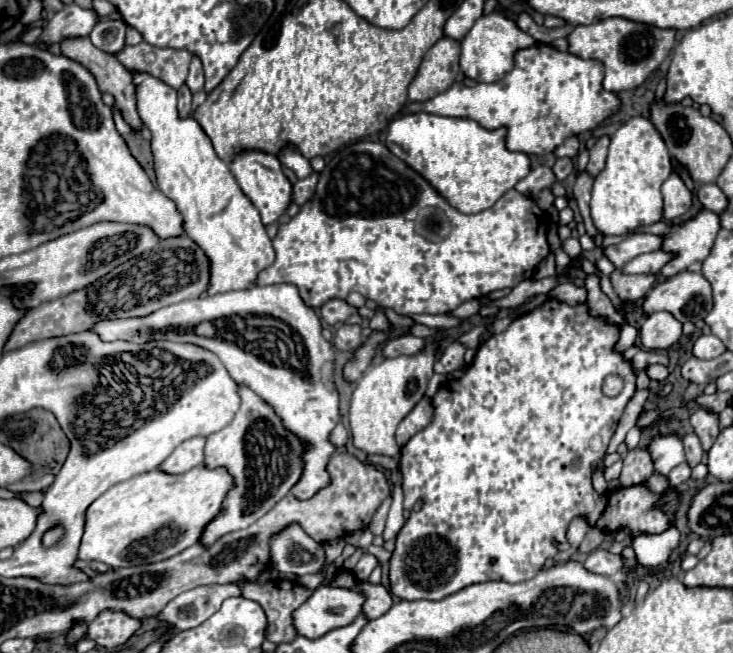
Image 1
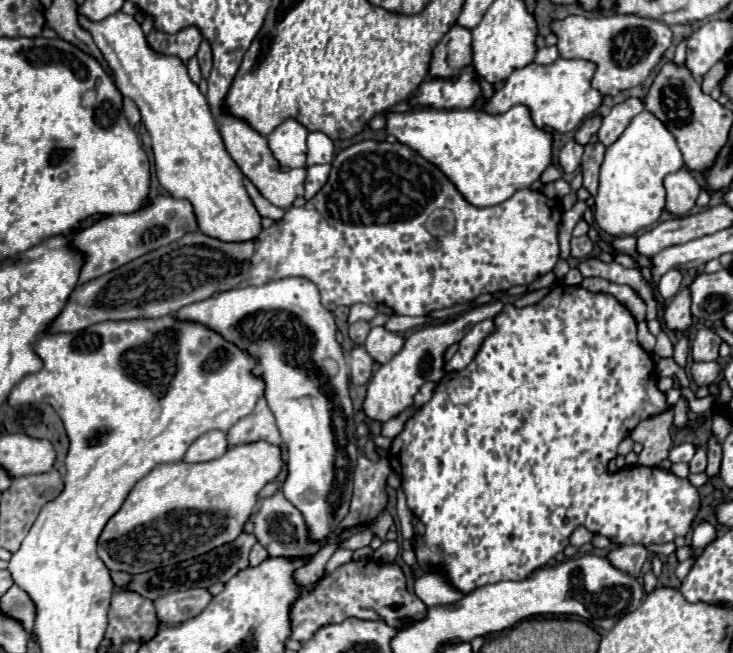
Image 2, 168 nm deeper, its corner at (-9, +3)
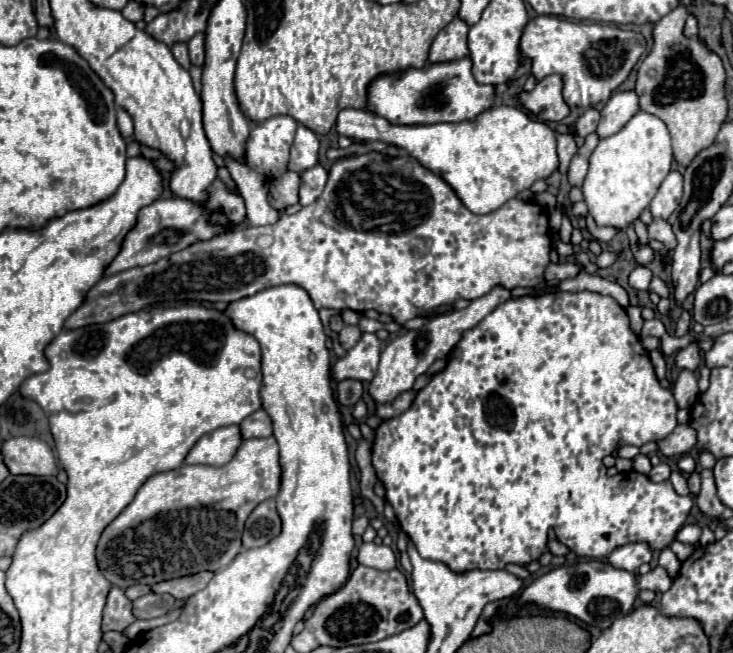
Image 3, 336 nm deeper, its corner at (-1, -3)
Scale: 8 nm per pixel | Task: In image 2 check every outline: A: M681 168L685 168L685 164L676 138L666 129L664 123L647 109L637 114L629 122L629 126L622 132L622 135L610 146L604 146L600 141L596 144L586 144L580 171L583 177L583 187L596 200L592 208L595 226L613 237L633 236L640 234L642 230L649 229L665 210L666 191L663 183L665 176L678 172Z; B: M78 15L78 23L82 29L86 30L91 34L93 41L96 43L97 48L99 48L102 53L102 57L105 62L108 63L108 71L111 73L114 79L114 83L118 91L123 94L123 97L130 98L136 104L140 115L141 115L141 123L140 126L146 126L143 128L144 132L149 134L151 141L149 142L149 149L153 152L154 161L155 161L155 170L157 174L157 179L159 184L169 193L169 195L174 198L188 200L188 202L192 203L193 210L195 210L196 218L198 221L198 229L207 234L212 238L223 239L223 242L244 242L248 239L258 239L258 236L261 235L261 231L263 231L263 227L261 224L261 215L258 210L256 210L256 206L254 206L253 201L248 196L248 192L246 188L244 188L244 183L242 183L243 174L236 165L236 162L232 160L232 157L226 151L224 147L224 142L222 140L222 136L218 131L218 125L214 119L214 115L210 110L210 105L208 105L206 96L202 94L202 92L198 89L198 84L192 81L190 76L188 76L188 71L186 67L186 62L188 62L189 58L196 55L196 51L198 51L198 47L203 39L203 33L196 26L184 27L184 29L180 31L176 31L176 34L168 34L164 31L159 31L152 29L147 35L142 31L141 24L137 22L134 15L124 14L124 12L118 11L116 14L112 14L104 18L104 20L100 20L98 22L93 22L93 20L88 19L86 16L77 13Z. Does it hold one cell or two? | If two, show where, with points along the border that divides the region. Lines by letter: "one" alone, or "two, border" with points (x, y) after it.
A: two, border (607, 147), (599, 166), (595, 196)
B: two, border (147, 35), (147, 41), (159, 53), (177, 55), (184, 63)

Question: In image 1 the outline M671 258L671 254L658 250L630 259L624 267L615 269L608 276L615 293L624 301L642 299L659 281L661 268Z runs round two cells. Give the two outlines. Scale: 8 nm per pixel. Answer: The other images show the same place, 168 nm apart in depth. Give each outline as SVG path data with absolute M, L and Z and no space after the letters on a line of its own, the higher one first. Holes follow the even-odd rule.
M661 250L642 253L630 259L620 270L625 275L660 274L661 268L672 258L669 253Z
M615 269L608 277L615 293L624 301L642 299L660 279L658 274L625 275L620 269Z

